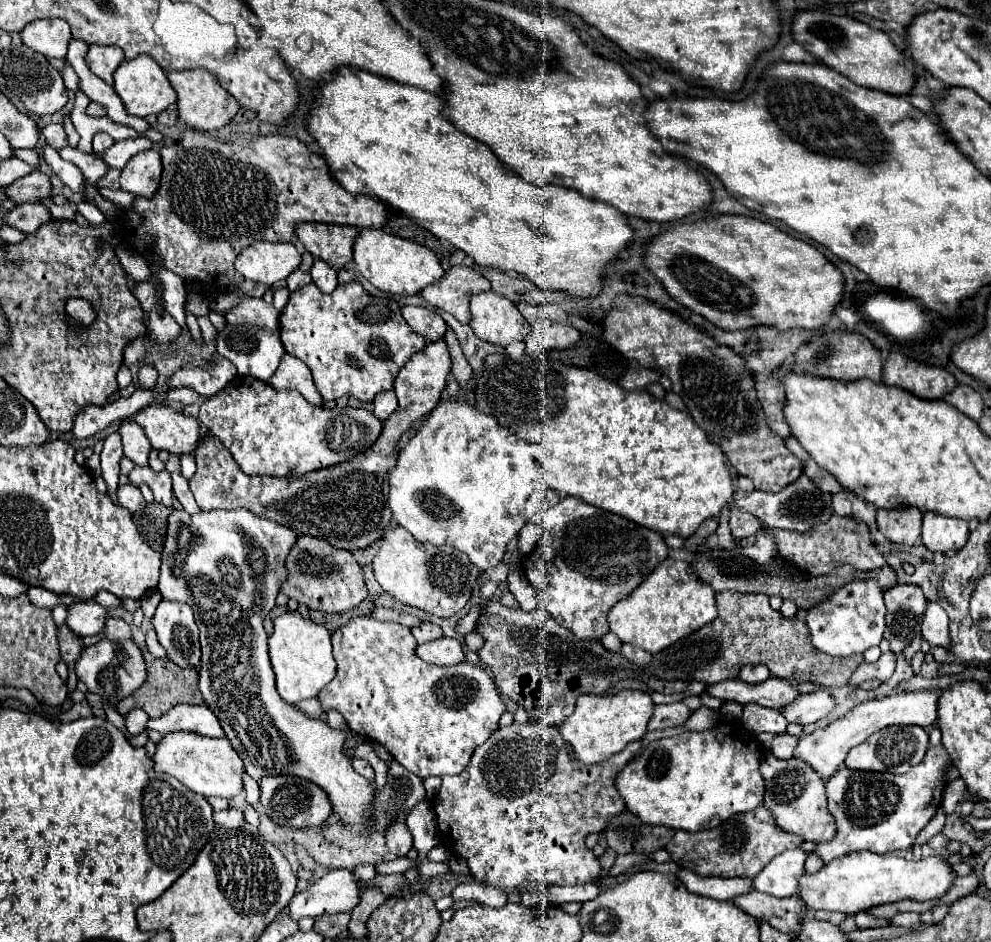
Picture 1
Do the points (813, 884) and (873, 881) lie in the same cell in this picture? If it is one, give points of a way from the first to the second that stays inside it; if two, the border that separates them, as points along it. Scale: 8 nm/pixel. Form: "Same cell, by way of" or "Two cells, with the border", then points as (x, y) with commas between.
Same cell, by way of (843, 882)

